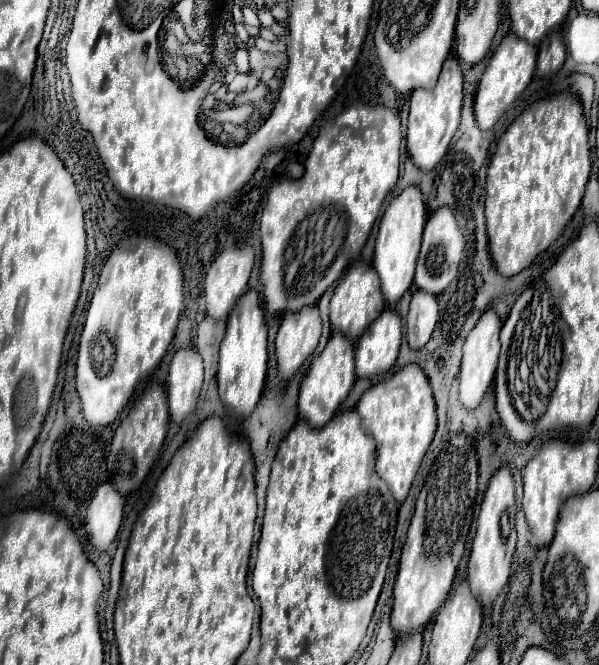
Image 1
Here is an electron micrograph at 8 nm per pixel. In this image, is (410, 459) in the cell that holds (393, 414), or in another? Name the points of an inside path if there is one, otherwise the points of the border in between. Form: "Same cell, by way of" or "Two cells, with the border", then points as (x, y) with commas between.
Same cell, by way of (409, 422), (409, 453)

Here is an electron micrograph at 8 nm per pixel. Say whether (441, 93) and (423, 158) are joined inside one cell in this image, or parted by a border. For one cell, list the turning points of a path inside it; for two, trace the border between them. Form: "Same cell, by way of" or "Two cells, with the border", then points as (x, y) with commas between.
Same cell, by way of (429, 150)

